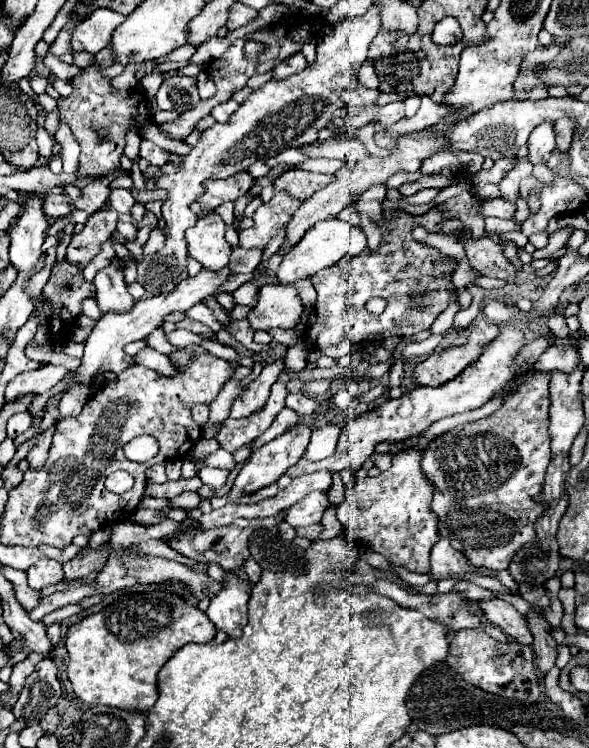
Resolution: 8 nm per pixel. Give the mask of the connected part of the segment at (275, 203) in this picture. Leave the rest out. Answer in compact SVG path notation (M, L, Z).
M277 192L269 202L261 204L253 216L253 228L241 230L241 248L261 248L265 250L267 242L277 234L281 226L287 226L291 214L299 208L291 196L283 196L283 192Z

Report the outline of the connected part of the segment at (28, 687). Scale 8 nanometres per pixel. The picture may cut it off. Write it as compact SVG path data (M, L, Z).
M41 660L33 674L27 676L21 696L13 708L17 720L25 720L29 726L39 724L49 708L61 698L61 682L57 680L57 666L53 660Z

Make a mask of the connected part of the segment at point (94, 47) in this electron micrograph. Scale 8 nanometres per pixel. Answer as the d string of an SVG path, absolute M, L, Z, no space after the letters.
M97 8L73 30L69 40L71 52L89 52L91 56L95 56L99 50L109 46L111 32L123 20L125 16L119 12L113 12L109 8Z

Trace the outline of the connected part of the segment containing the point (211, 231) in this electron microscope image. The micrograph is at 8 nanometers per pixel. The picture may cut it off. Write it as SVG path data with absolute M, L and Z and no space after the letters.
M211 212L209 216L199 218L197 224L185 232L189 256L205 270L221 270L229 262L231 246L225 240L225 228L225 222Z

